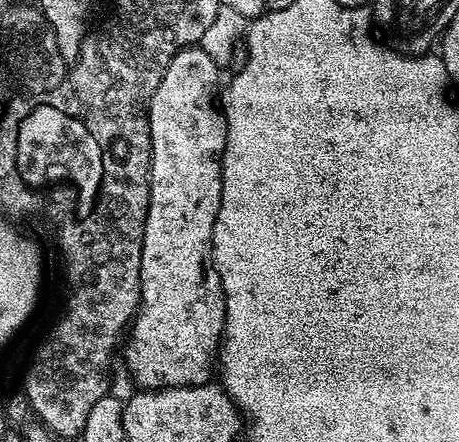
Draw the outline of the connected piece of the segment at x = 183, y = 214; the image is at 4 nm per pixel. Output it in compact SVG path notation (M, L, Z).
M195 45L185 51L177 51L164 69L164 77L160 77L160 85L156 85L156 93L148 104L150 116L150 208L146 214L144 237L142 238L142 260L140 261L140 277L138 284L142 290L137 312L128 331L126 343L126 367L130 375L139 384L139 388L148 391L160 391L164 387L199 387L201 383L211 382L210 366L215 366L216 356L220 351L222 329L226 327L226 298L220 285L220 277L214 268L212 257L212 229L216 221L216 213L220 213L220 197L222 196L222 154L226 148L226 117L223 108L214 98L219 98L218 71L220 64L201 46Z

